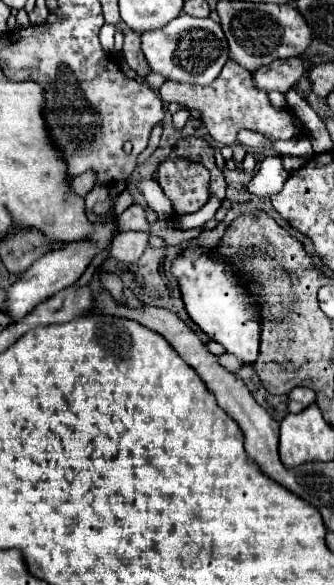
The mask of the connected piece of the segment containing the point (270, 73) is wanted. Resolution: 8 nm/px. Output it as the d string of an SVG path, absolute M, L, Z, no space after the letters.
M300 57L278 59L270 65L260 67L256 73L252 73L252 79L254 79L254 85L264 91L286 93L290 87L296 85L296 81L302 77L306 69L308 65L302 63Z

